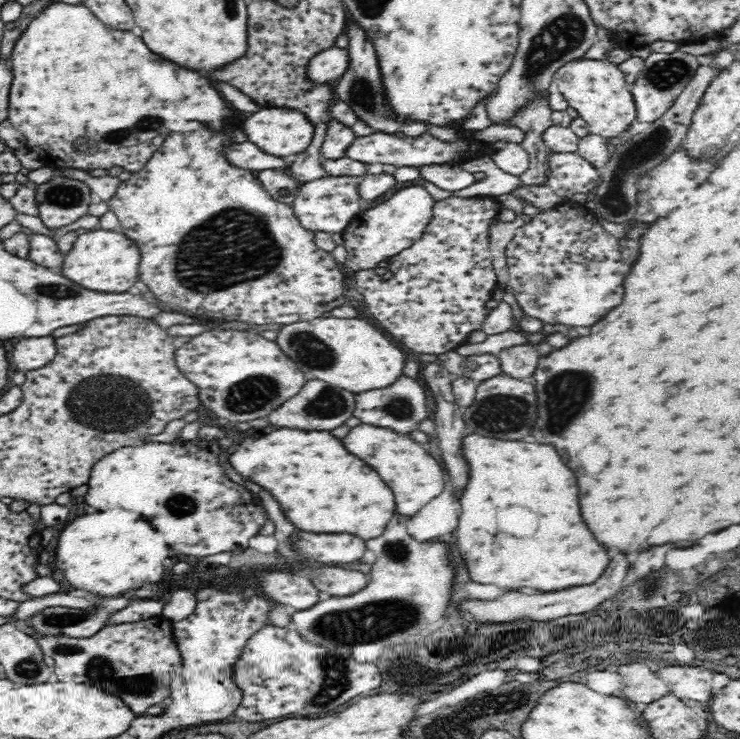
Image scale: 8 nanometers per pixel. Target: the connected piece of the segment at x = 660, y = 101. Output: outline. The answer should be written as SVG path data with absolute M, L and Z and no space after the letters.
M678 49L670 54L650 52L650 55L643 60L643 69L639 72L638 78L630 85L636 105L636 120L639 122L655 122L667 113L678 95L690 82L698 67L699 61L696 56Z

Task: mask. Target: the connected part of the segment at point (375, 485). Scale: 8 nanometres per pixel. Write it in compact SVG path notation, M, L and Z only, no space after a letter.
M270 428L266 434L262 434L262 436L258 436L258 434L254 434L252 438L246 438L246 440L242 441L242 444L236 448L236 450L232 450L234 452L232 456L229 456L227 464L227 468L233 477L238 478L239 481L248 485L248 482L244 482L244 480L254 480L254 482L258 482L258 486L262 486L264 490L268 490L276 500L278 500L278 504L280 504L280 508L282 508L282 512L286 514L286 518L298 528L298 530L304 530L304 532L324 532L324 534L340 534L340 532L350 532L350 534L356 534L356 536L360 536L360 538L364 538L364 540L370 540L371 538L376 538L376 536L380 536L384 529L386 528L386 524L390 522L390 518L394 516L394 513L397 512L396 505L394 504L394 495L392 494L392 489L389 486L384 484L384 481L370 466L366 466L360 458L356 458L354 454L350 454L344 446L342 446L342 442L338 440L338 438L334 438L330 432L306 432L306 430L288 430L288 428Z

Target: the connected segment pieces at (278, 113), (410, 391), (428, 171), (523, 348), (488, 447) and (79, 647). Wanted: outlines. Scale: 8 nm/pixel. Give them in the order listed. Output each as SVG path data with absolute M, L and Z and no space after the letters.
M284 107L264 108L252 113L252 116L245 114L242 128L248 137L248 142L258 146L258 149L272 156L284 158L292 154L300 154L310 146L313 140L314 126L298 110Z
M399 376L390 384L382 389L367 390L366 392L356 394L356 410L354 416L364 422L374 426L383 426L396 432L407 434L412 430L418 429L420 420L429 418L428 416L428 398L426 392L419 384L416 378L411 376Z
M426 164L416 166L421 175L421 182L428 181L442 190L454 192L472 186L477 181L469 171L459 164Z
M518 344L501 350L498 354L502 372L514 378L526 378L534 374L538 364L538 350L532 344Z
M466 433L460 442L460 455L465 458L468 463L468 486L462 490L460 494L460 504L462 504L462 514L458 520L458 528L456 528L456 548L458 554L465 564L469 577L477 583L494 584L502 591L516 591L522 588L536 588L542 592L556 592L564 590L564 588L572 588L573 586L584 586L584 584L592 584L592 580L598 580L598 576L604 572L604 568L608 566L608 550L604 550L590 534L588 526L582 522L580 516L580 504L578 504L578 484L574 480L572 470L568 470L558 452L552 446L546 444L532 444L532 442L508 442L508 440L494 440L494 438L486 438L481 434Z
M156 615L139 622L104 626L88 638L40 637L44 656L54 659L55 680L94 685L124 701L136 716L154 705L166 705L171 695L171 677L180 665L180 651L172 637L172 622Z

